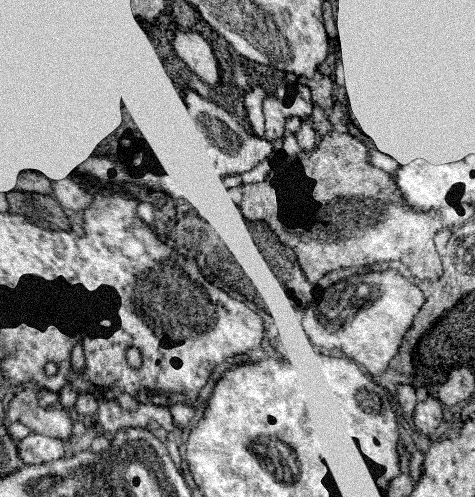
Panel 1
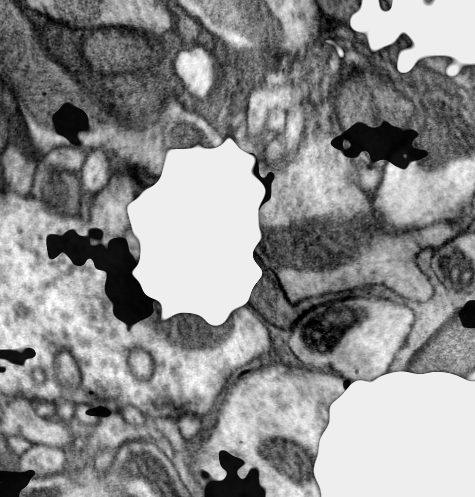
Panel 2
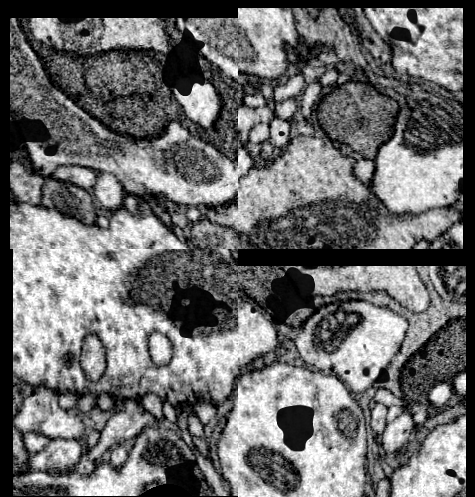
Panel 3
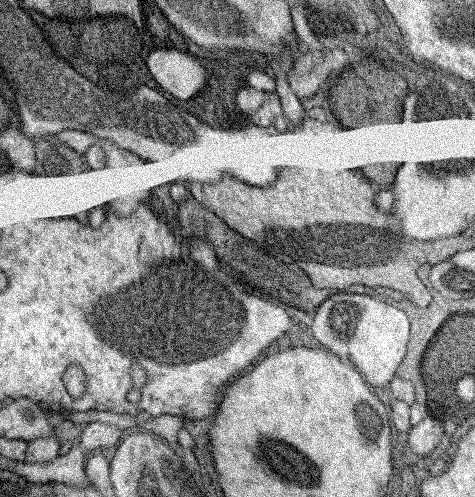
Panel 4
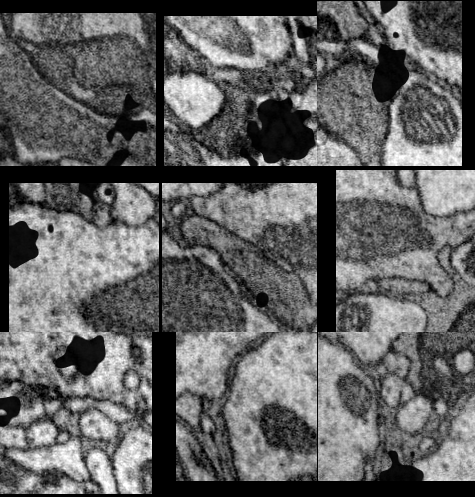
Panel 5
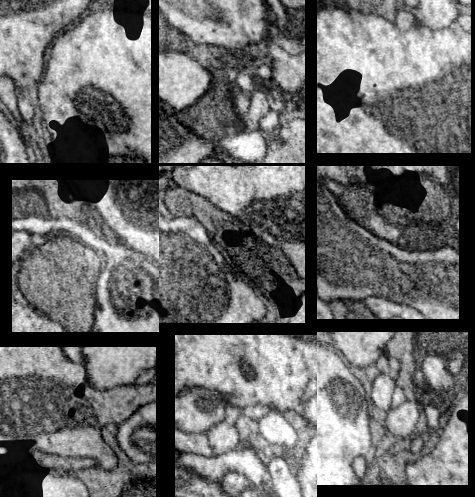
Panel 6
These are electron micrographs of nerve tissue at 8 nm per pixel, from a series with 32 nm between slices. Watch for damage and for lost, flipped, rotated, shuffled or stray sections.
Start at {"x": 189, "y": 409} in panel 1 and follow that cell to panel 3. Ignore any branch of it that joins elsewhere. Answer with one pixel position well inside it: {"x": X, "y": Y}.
{"x": 206, "y": 412}

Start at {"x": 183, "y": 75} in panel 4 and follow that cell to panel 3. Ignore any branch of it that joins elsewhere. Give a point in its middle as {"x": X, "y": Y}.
{"x": 199, "y": 100}

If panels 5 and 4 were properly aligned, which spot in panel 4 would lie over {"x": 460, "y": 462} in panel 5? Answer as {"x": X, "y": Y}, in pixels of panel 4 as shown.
{"x": 470, "y": 483}

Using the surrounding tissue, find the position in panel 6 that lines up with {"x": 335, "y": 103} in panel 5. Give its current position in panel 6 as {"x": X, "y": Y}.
{"x": 43, "y": 282}

